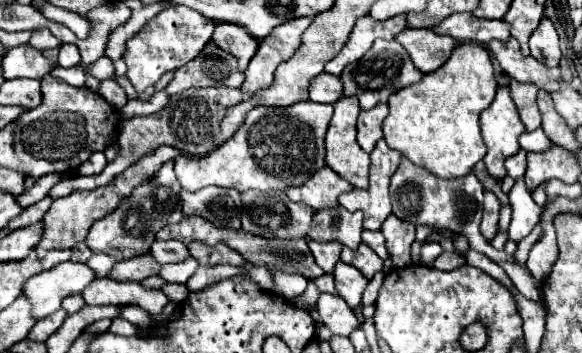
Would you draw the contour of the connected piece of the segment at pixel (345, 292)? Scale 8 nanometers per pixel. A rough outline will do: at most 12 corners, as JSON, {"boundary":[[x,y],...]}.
{"boundary":[[338,261],[338,295],[356,309],[368,285],[356,267]]}

